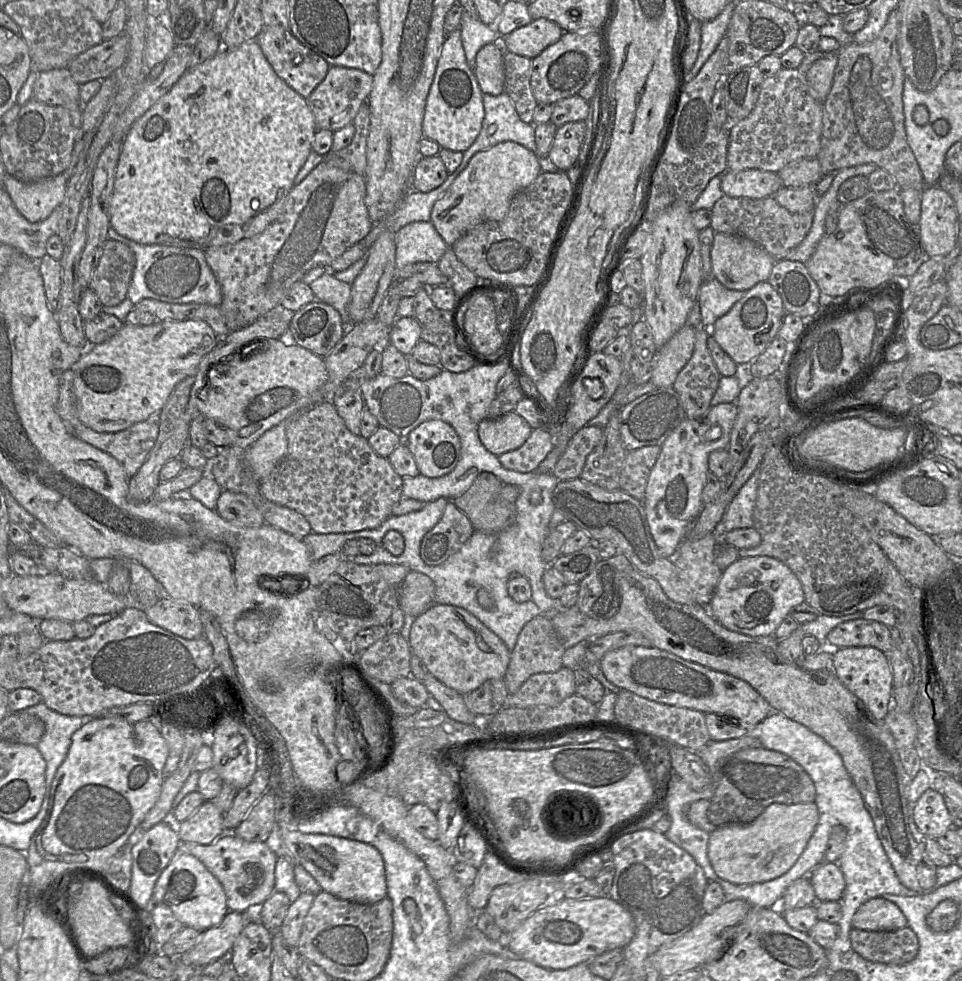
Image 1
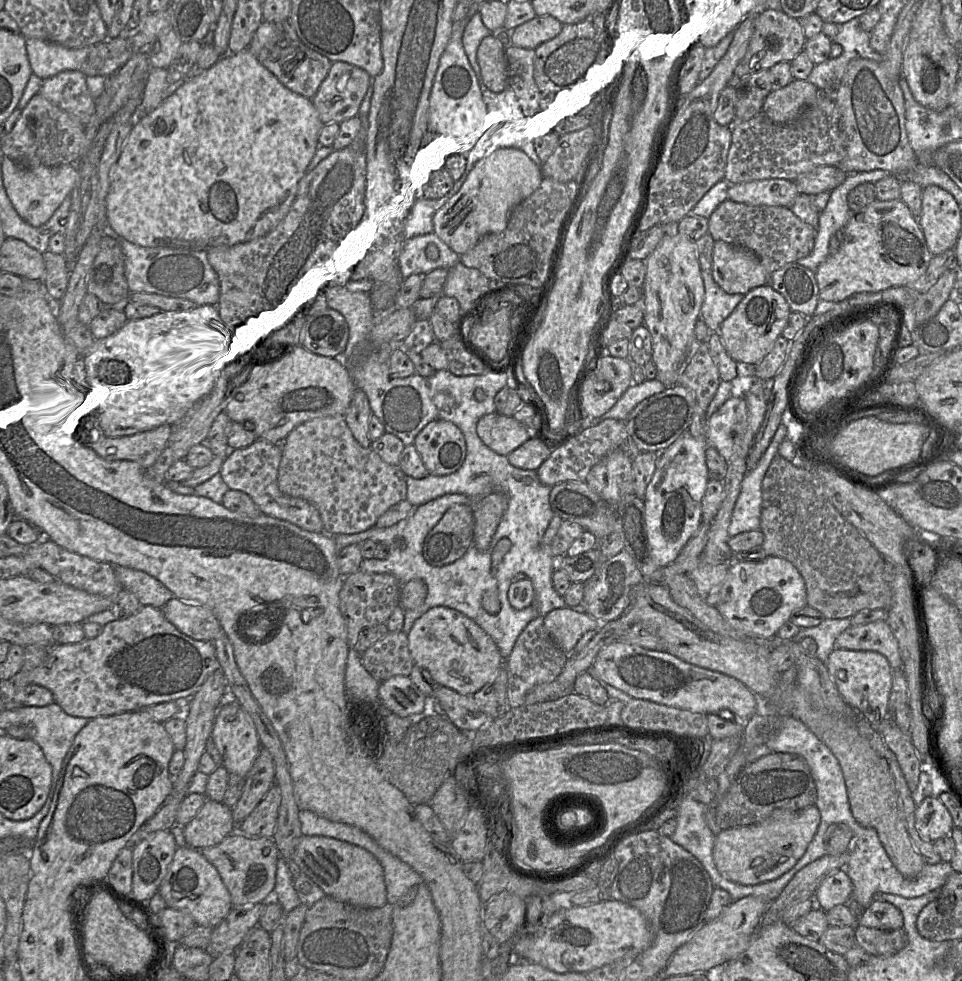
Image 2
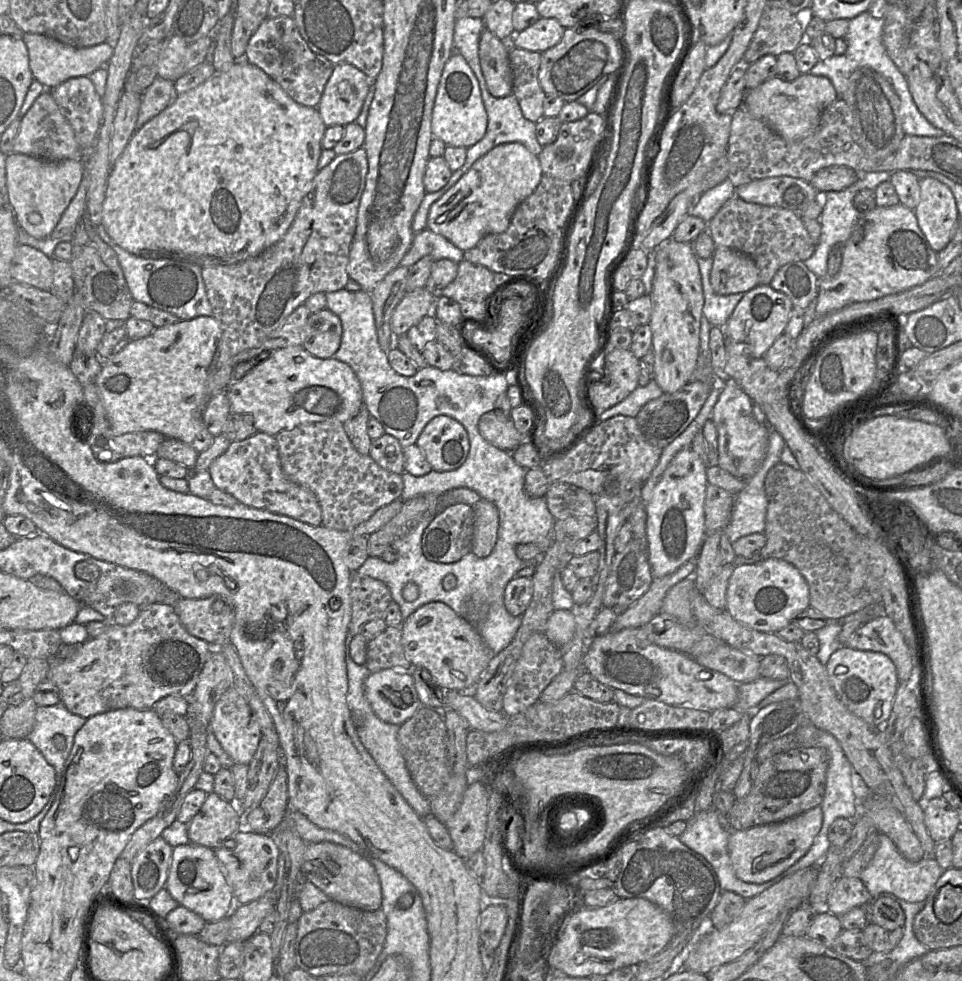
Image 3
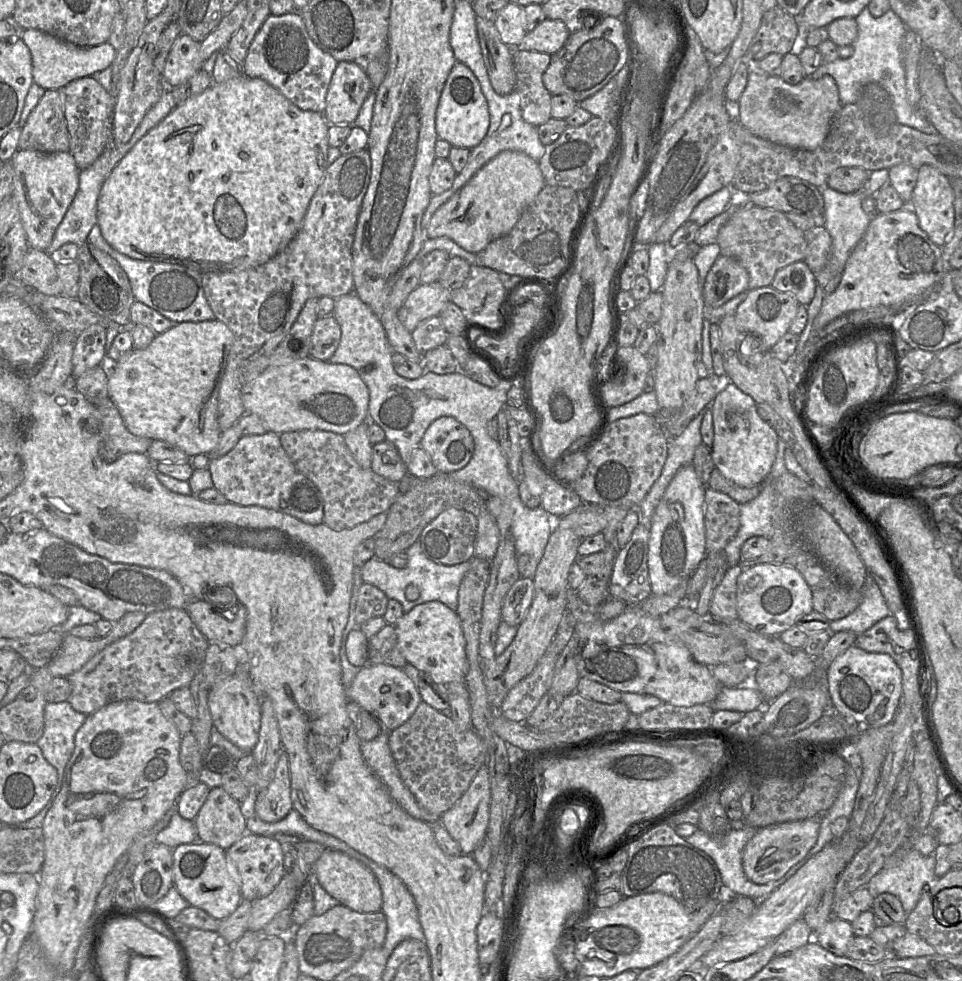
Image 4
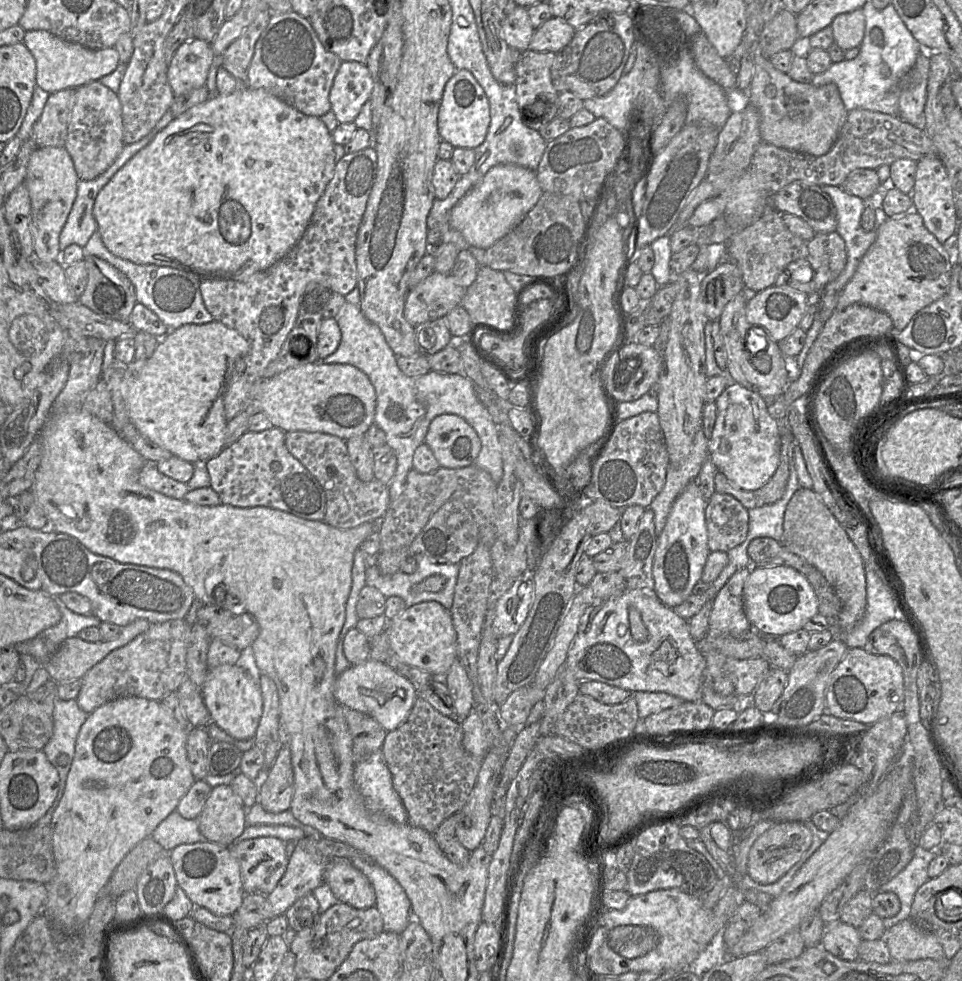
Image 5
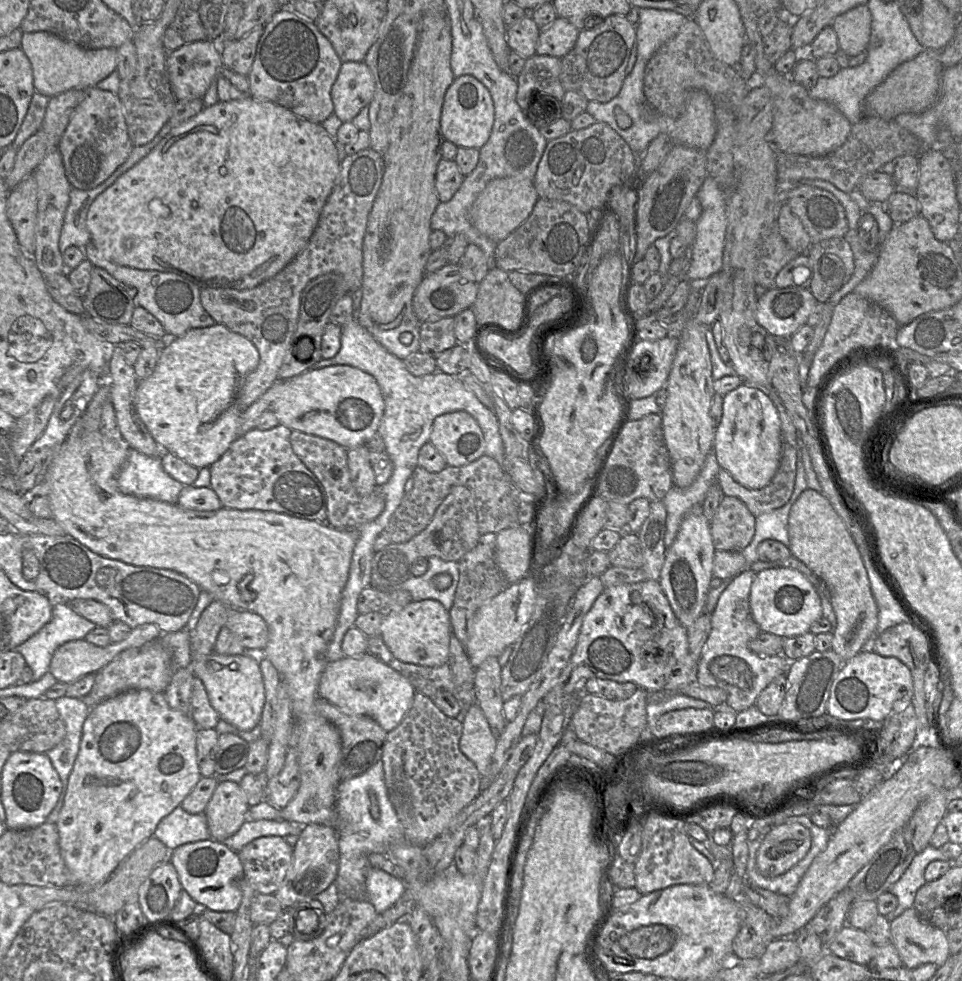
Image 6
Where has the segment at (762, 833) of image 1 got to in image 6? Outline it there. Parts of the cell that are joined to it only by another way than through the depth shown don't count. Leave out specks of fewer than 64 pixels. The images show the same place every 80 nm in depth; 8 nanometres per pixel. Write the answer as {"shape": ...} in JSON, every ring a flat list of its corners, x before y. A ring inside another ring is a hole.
{"shape":[[783,823,775,826,757,851,757,870,766,878,783,875,806,856,810,847,811,833,803,825]]}

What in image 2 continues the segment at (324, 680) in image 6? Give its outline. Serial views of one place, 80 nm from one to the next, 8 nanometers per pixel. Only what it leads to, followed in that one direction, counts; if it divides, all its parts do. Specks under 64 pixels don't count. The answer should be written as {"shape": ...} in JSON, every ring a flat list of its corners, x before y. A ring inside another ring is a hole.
{"shape":[[393,676,380,682,380,703,399,717,421,714,426,696,413,683,410,676]]}

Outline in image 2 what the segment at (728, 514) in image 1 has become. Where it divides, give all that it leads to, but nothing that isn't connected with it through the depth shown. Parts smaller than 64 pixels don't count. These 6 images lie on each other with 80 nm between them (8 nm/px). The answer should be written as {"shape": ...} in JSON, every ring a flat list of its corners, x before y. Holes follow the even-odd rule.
{"shape":[[780,424,756,467,744,476,728,528,729,537,742,532,760,530,762,481,773,458,778,454,780,444,786,437,787,428,784,424]]}

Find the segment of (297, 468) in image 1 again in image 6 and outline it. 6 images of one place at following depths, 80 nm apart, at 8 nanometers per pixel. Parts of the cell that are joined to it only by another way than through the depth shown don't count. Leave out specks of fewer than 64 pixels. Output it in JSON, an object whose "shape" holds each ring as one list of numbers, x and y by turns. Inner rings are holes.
{"shape":[[292,430,290,443,294,453,321,482,327,497,326,523,336,529,359,529,376,519,385,508,385,499,380,488,366,496,360,496,352,484,348,469,347,449,336,442]]}

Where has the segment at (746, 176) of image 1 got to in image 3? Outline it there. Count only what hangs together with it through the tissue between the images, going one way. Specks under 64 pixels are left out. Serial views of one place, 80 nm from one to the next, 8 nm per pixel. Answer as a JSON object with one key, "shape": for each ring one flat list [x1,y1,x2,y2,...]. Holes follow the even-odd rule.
{"shape":[[777,176,741,185,735,195,748,203,802,212,816,200,817,191,803,179]]}

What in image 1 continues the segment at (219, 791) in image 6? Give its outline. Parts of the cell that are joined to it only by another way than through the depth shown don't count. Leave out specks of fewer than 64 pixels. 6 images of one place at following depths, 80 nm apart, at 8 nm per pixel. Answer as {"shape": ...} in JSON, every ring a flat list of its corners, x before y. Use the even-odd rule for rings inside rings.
{"shape":[[205,801,189,818,177,825,181,841,211,844,225,831,224,814,210,801]]}

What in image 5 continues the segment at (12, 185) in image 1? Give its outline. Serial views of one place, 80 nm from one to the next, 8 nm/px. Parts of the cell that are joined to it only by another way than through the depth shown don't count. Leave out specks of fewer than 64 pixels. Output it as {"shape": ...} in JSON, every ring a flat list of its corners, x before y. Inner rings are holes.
{"shape":[[37,147,27,166,24,184,30,198,30,232,33,258,43,262,60,260,59,235,77,194,78,177,64,147]]}

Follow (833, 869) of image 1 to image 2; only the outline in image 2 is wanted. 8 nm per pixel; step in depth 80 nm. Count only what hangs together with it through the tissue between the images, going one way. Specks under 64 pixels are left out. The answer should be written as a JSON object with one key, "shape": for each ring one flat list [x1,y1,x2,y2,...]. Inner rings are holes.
{"shape":[[839,869,826,876,815,891,820,908,827,912,837,905,851,900,853,885,845,869]]}

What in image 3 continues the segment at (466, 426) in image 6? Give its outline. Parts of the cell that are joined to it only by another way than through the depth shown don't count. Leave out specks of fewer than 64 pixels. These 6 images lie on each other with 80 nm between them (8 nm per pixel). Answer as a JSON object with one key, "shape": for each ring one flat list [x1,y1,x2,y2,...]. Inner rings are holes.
{"shape":[[445,415,430,420,415,444,432,469,438,472,459,468,465,462,470,448,463,425]]}

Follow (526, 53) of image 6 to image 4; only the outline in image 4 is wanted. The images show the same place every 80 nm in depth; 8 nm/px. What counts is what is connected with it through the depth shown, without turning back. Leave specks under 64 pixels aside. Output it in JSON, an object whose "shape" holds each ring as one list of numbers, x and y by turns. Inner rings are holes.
{"shape":[[508,2,494,19,494,25,506,45,519,45,528,32,524,7]]}

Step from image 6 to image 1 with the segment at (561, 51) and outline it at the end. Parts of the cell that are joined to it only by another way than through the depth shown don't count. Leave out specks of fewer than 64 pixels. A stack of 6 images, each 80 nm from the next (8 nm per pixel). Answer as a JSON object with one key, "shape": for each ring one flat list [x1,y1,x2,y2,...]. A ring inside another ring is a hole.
{"shape":[[540,18,505,36,507,50,530,59,559,41,564,31,553,21]]}

